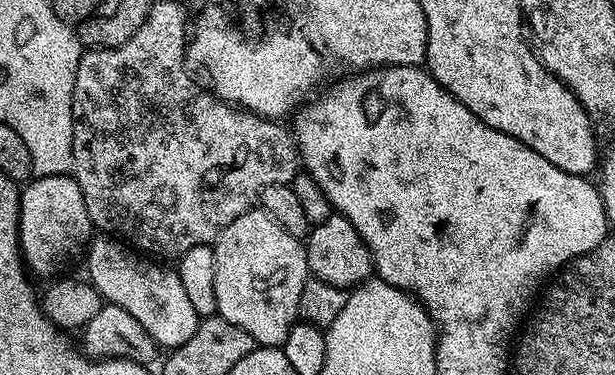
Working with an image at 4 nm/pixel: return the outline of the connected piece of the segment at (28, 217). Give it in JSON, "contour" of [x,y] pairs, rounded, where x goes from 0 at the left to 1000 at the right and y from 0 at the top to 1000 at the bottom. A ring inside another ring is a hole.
{"contour":[[[99,461],[76,472],[55,472],[34,507],[26,643],[28,651],[36,651],[37,680],[34,683],[50,731],[63,728],[68,739],[76,736],[75,741],[93,731],[96,725],[93,717],[112,691],[114,672],[127,661],[132,667],[141,651],[148,621],[143,552],[137,552],[137,520],[119,469]]]}

